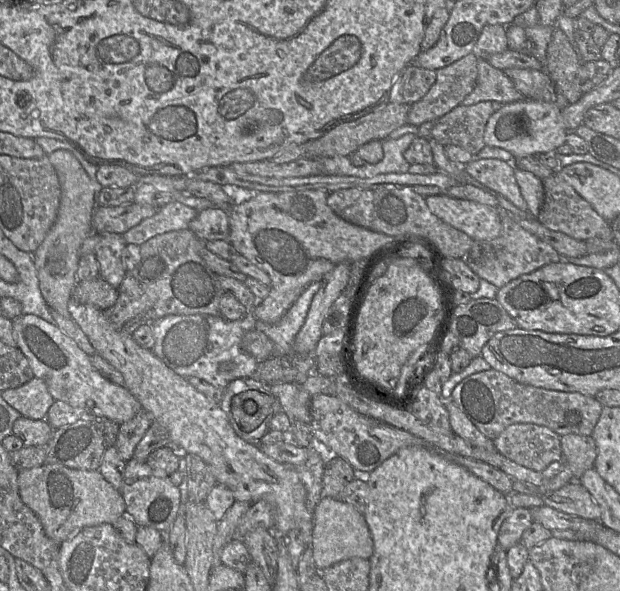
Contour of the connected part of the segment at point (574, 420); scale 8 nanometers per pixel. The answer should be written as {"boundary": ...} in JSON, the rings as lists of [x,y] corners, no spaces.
{"boundary":[[[493,368],[472,374],[463,379],[454,388],[452,400],[477,429],[491,440],[495,440],[510,425],[518,423],[544,426],[560,437],[568,434],[591,436],[603,409],[603,406],[595,397],[578,392],[562,392],[522,384]]]}

